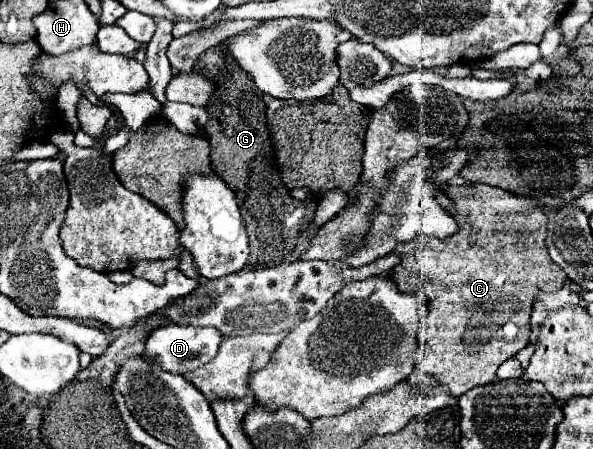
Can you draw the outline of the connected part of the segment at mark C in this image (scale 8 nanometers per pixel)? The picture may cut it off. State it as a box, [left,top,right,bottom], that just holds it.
[392,184,568,396]

